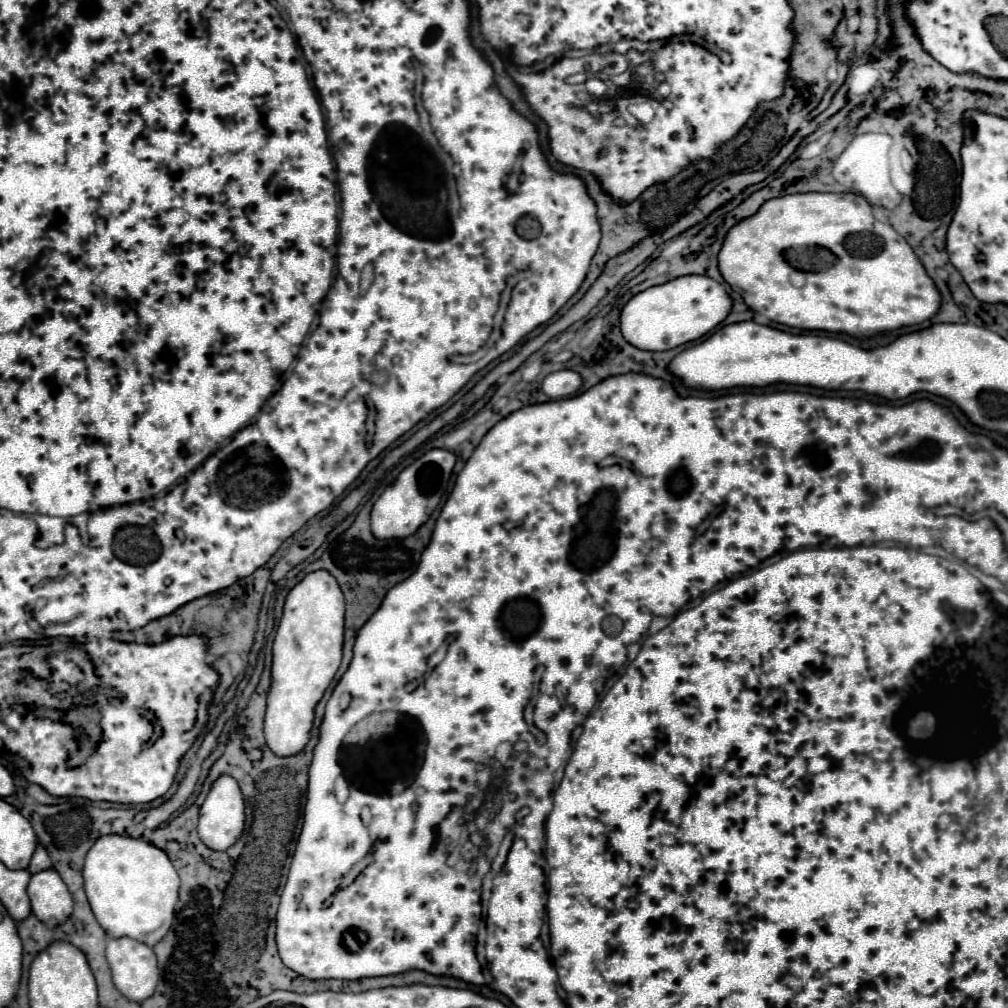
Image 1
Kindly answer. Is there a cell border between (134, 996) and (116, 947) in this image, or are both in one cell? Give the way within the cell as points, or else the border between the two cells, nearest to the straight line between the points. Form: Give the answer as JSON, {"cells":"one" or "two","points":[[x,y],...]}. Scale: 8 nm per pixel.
{"cells":"one","points":[[119,968]]}

